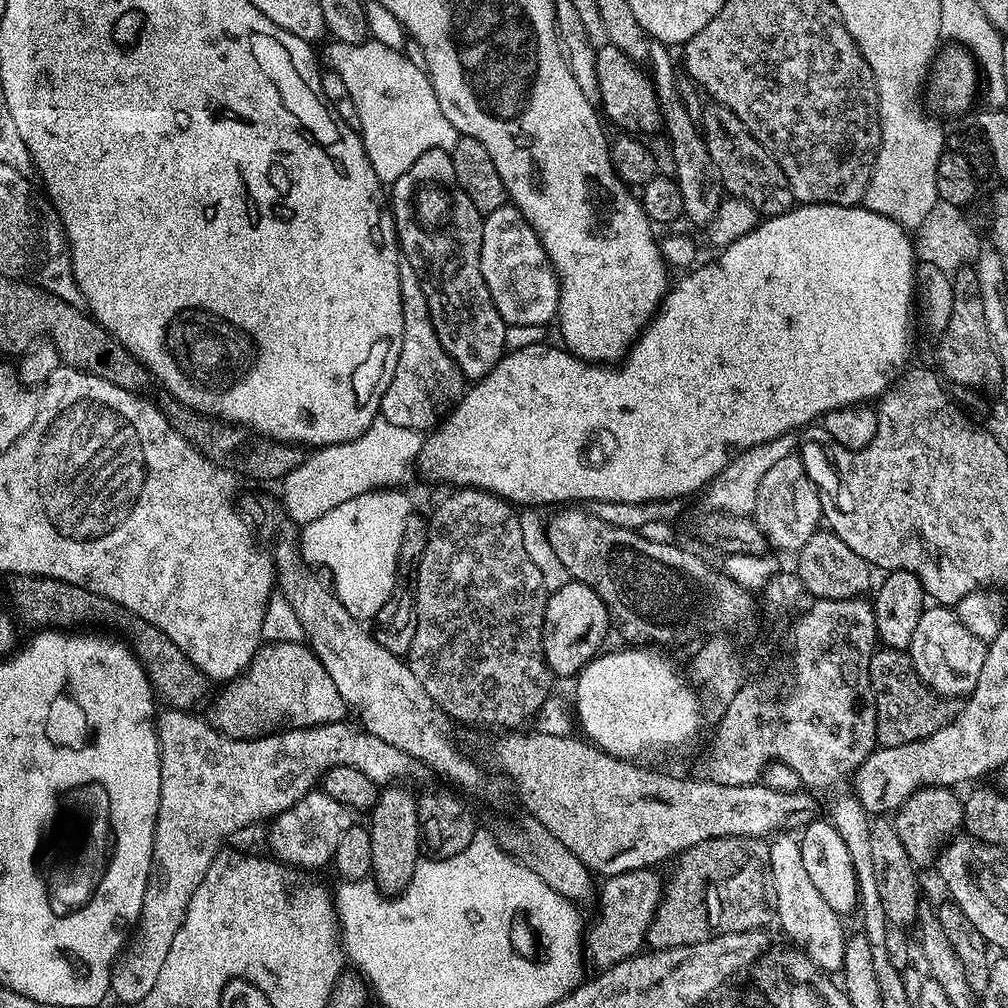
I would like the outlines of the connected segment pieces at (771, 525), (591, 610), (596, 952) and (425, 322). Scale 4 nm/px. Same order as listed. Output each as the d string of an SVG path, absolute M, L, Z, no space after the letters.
M793 454L782 458L762 478L762 486L758 486L758 498L754 519L763 532L765 541L784 552L799 553L802 546L822 524L820 511L820 495L814 482L806 474L804 464L799 455Z
M570 582L555 589L546 602L542 634L544 660L553 677L572 678L579 674L595 656L601 655L608 632L610 633L608 611L602 598L598 598L598 594L590 590L590 586Z
M638 868L626 874L614 874L603 881L601 890L599 887L600 912L604 916L598 917L586 928L586 956L597 964L597 969L610 968L641 951L662 895L662 876L660 880L656 872L659 871Z
M401 259L400 262L400 293L402 294L402 354L398 354L398 366L394 370L394 378L390 378L390 386L386 386L386 394L380 403L380 416L394 426L406 426L417 430L432 430L447 416L456 401L466 391L466 378L460 367L446 354L442 342L438 342L438 334L432 325L430 310L426 306L426 296L422 294L422 286L414 266Z

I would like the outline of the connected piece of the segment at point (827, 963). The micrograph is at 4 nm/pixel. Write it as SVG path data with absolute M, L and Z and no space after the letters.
M788 830L771 837L768 844L768 867L770 869L770 892L774 897L774 916L780 919L780 928L789 936L791 943L801 949L825 973L832 974L843 969L846 931L841 913L830 910L822 894L814 886L806 866L802 866L800 841Z

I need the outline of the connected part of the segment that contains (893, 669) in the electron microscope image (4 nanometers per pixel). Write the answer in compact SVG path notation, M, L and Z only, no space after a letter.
M877 647L868 667L868 677L876 693L876 739L881 745L926 738L934 734L934 730L945 728L961 710L959 699L939 696L924 684L914 670L911 655L899 648Z

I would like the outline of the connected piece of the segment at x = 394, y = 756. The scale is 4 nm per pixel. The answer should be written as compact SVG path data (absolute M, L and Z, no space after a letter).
M168 708L161 711L156 718L156 737L160 743L160 805L158 806L158 818L156 819L156 829L154 830L152 869L148 879L148 889L144 895L140 921L136 923L126 947L116 957L112 966L112 987L110 992L113 997L116 995L124 1004L143 1005L146 994L150 994L150 990L154 990L154 982L158 982L158 974L162 971L162 966L166 966L166 954L170 954L170 946L174 943L174 934L178 934L178 930L186 918L186 910L190 906L190 898L194 898L194 890L198 890L202 878L206 878L206 870L210 870L210 862L214 862L216 855L231 841L235 832L243 828L251 829L253 827L252 824L258 823L259 820L268 822L278 814L290 810L299 800L303 800L309 792L313 791L321 783L322 777L334 766L354 766L354 770L362 770L362 774L366 774L366 778L373 780L377 786L392 786L397 782L407 781L404 779L408 775L416 776L419 772L422 772L420 761L414 760L410 754L398 750L398 746L390 746L390 742L382 742L382 738L365 732L363 727L355 726L356 728L351 728L348 722L317 724L315 728L289 727L287 730L280 730L275 734L257 736L251 740L235 740L232 736L222 735L217 728L212 727L207 719L199 720L198 717L192 715L196 714L188 710Z

